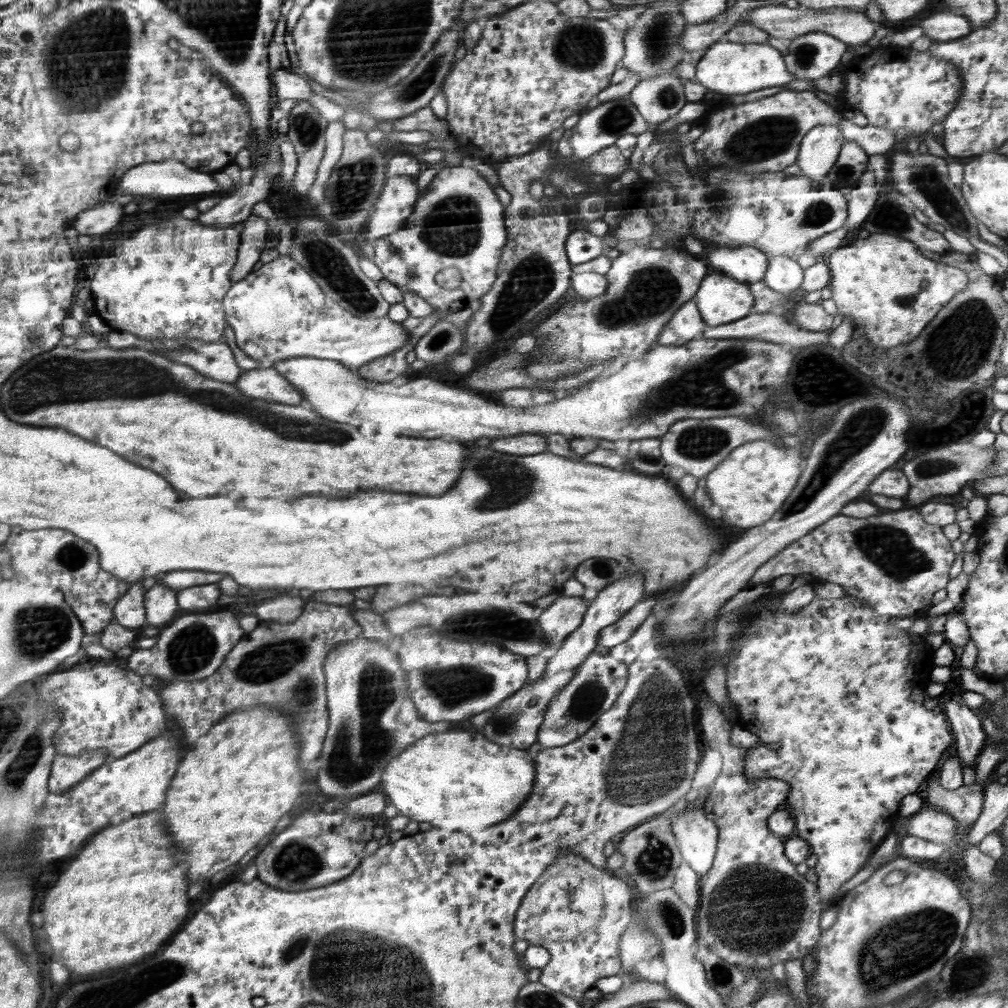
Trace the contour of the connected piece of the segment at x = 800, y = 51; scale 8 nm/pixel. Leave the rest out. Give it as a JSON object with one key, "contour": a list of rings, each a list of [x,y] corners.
{"contour":[[[812,32],[788,43],[785,65],[798,80],[816,80],[828,76],[846,50],[846,43],[830,33]]]}

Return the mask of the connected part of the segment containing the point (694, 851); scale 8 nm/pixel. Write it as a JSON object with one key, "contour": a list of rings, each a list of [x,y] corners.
{"contour":[[[685,804],[684,812],[676,812],[672,826],[673,835],[682,849],[682,858],[700,879],[710,870],[717,849],[718,827],[705,817],[698,807]]]}

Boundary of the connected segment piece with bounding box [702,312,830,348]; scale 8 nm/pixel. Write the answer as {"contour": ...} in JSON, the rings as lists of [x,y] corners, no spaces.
{"contour":[[[777,312],[750,313],[750,316],[734,320],[732,323],[716,326],[705,325],[702,337],[707,339],[753,338],[774,341],[774,344],[788,344],[804,348],[810,344],[828,342],[830,331],[811,331],[786,322],[786,318]]]}

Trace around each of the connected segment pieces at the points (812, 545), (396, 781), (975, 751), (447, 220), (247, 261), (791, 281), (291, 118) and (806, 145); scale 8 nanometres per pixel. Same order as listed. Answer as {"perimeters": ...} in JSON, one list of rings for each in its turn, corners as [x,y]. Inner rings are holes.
{"perimeters":[[[[907,507],[900,511],[885,511],[868,518],[837,515],[802,539],[790,543],[785,550],[773,556],[768,564],[759,567],[754,574],[754,585],[771,584],[784,575],[792,575],[795,578],[801,574],[811,575],[820,579],[822,583],[843,586],[852,596],[862,597],[874,612],[891,618],[904,618],[925,614],[932,606],[931,600],[934,593],[944,589],[950,581],[949,571],[954,559],[955,552],[951,540],[945,537],[942,527],[928,524],[917,512],[916,507]]],[[[450,730],[418,740],[406,756],[390,764],[382,786],[390,804],[416,822],[429,822],[446,832],[481,831],[505,822],[526,802],[535,779],[533,753],[498,746],[482,734]]],[[[953,700],[941,702],[955,738],[957,755],[964,767],[974,768],[988,736],[987,727],[982,723],[983,718],[963,703],[958,704]]],[[[462,165],[445,167],[429,182],[406,227],[375,242],[373,261],[388,282],[402,292],[416,292],[435,310],[446,314],[464,310],[468,302],[484,296],[496,280],[496,269],[506,245],[502,212],[504,208],[498,196],[476,170]],[[392,248],[398,249],[398,253]],[[452,266],[460,270],[462,282],[459,287],[448,290],[438,285],[434,276]],[[413,272],[413,277],[408,275]]],[[[253,214],[244,221],[240,251],[230,274],[231,284],[242,280],[254,268],[254,264],[258,262],[260,254],[269,242],[267,235],[269,225],[271,223],[266,218]]],[[[772,256],[763,281],[776,292],[789,294],[801,288],[804,278],[798,261],[789,256]]],[[[308,100],[298,102],[286,116],[289,130],[284,138],[290,140],[297,154],[297,169],[292,180],[292,189],[306,195],[314,184],[325,151],[328,121]]],[[[818,125],[805,135],[797,158],[800,176],[810,180],[826,180],[838,160],[845,138],[838,125]]]]}

